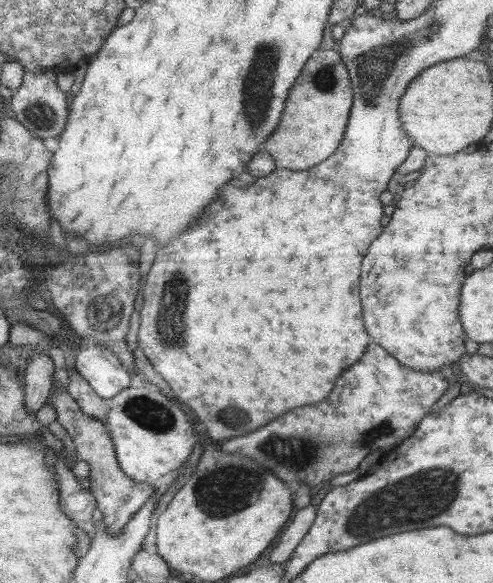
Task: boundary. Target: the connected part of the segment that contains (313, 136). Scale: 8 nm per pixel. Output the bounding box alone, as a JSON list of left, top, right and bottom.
[262,49,354,171]

